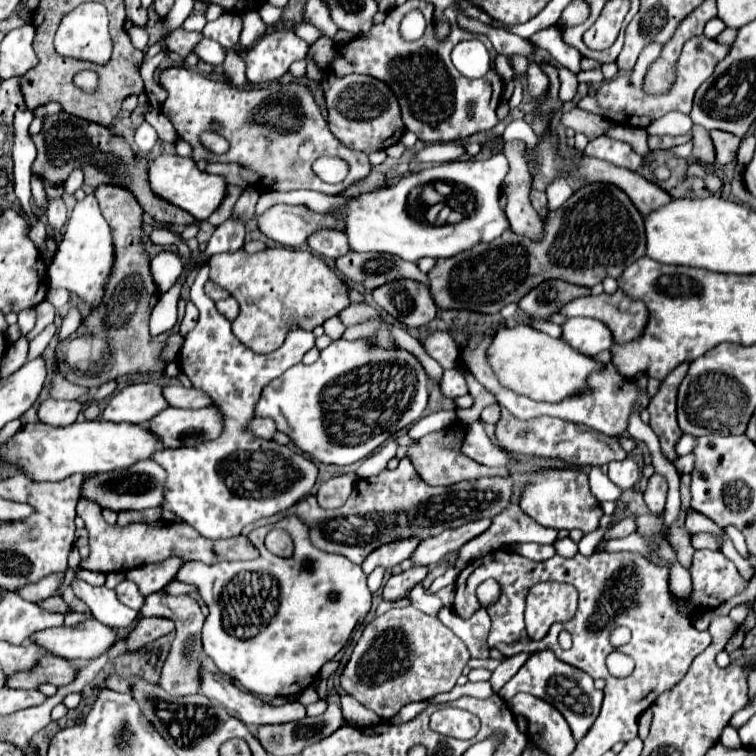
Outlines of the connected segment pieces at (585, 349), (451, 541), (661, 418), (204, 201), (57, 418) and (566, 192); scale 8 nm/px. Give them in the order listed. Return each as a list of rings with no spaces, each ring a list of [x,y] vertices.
[[[569,318],[561,324],[561,340],[585,356],[595,356],[613,346],[613,336],[603,322],[593,318]]]
[[[481,518],[479,522],[471,522],[467,526],[455,528],[455,530],[445,530],[443,534],[435,536],[435,538],[427,538],[423,540],[417,550],[413,552],[413,562],[417,566],[429,566],[439,562],[443,556],[459,550],[465,542],[469,542],[471,538],[475,538],[477,534],[485,532],[491,524],[491,518]]]
[[[689,362],[679,364],[657,388],[655,396],[651,398],[651,404],[647,408],[649,412],[649,426],[653,428],[653,432],[659,436],[661,442],[661,452],[665,454],[667,460],[675,460],[675,444],[679,440],[679,436],[683,434],[679,430],[677,416],[675,416],[675,398],[677,398],[679,384],[683,380],[683,376],[687,374]]]
[[[161,154],[149,162],[149,186],[151,186],[153,194],[171,202],[173,206],[187,210],[199,222],[207,220],[213,214],[213,210],[225,198],[225,188],[227,188],[225,180],[221,176],[201,172],[191,158],[169,156],[169,154]]]
[[[47,398],[47,400],[43,400],[39,404],[37,414],[39,414],[39,420],[45,422],[45,424],[51,424],[51,426],[69,426],[69,424],[73,424],[77,420],[81,410],[83,410],[81,402]]]
[[[559,178],[559,182],[553,180],[553,182],[547,186],[545,194],[547,194],[549,208],[555,210],[555,208],[559,208],[559,206],[573,194],[573,190],[571,190],[571,186],[569,186],[569,182],[567,182],[565,178]]]

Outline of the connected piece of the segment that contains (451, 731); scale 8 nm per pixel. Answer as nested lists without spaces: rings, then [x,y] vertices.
[[[441,708],[433,712],[431,728],[445,736],[469,740],[479,732],[479,718],[459,708]]]

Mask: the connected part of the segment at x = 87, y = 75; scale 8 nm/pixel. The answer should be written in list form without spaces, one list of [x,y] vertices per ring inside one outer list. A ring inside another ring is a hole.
[[[83,70],[83,72],[79,72],[79,74],[75,76],[75,78],[77,78],[75,82],[81,86],[81,90],[89,90],[89,92],[91,92],[91,90],[97,86],[97,84],[95,84],[95,82],[97,82],[95,76],[97,76],[97,74],[91,72],[91,70]]]

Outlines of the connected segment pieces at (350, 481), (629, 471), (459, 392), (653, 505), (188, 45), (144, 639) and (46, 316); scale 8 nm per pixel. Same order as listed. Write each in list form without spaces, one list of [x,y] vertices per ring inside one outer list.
[[[347,472],[347,474],[341,474],[341,476],[335,476],[327,482],[323,482],[317,490],[317,500],[323,508],[339,508],[345,504],[345,500],[349,498],[351,490],[353,490],[353,484],[355,484],[357,476],[353,472]]]
[[[625,458],[621,462],[611,462],[607,476],[611,478],[613,484],[617,484],[621,490],[625,490],[625,482],[637,482],[639,480],[635,470],[639,470],[639,466],[631,458]]]
[[[443,370],[441,382],[439,382],[439,392],[445,398],[459,398],[467,394],[467,384],[461,372],[457,370]]]
[[[653,474],[643,498],[645,498],[645,504],[649,506],[651,512],[661,514],[663,506],[665,506],[665,498],[667,498],[667,478],[661,474]]]
[[[177,28],[173,30],[167,38],[165,38],[165,44],[171,52],[179,54],[179,56],[189,56],[191,50],[195,48],[195,44],[203,38],[201,32],[187,32],[183,28]]]
[[[141,618],[137,622],[137,626],[125,638],[127,652],[137,652],[143,646],[155,642],[157,638],[161,638],[173,630],[175,630],[175,626],[167,618]]]
[[[41,302],[39,306],[35,306],[35,312],[37,312],[37,324],[35,324],[35,328],[27,334],[27,338],[29,340],[33,340],[45,326],[49,326],[51,322],[53,322],[53,318],[55,318],[55,308],[49,304],[49,302]]]

